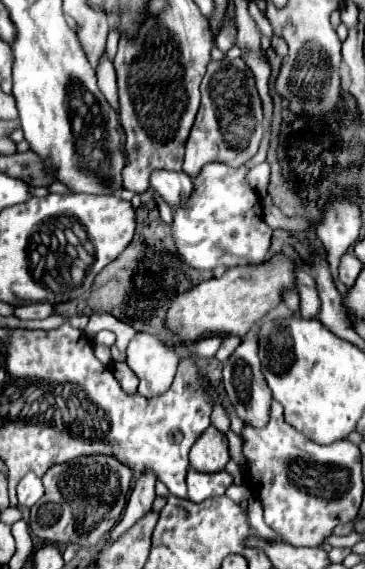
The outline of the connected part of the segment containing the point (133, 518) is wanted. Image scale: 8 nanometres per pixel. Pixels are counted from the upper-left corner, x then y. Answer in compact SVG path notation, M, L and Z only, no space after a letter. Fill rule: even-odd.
M144 472L144 476L136 482L136 486L134 486L134 490L130 494L130 500L126 504L126 510L124 510L120 522L110 530L106 546L110 546L112 542L116 542L122 534L126 534L138 520L142 520L148 514L148 510L152 508L154 498L156 498L154 484L156 484L154 474Z

